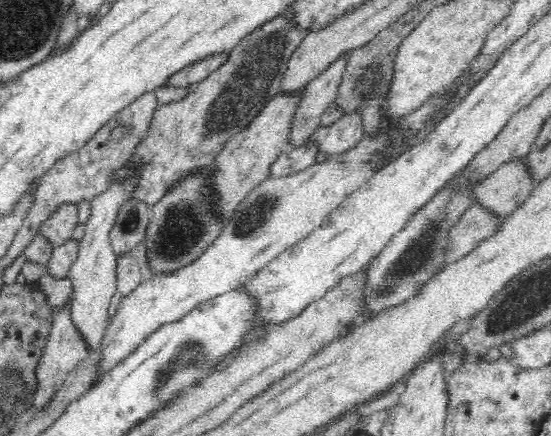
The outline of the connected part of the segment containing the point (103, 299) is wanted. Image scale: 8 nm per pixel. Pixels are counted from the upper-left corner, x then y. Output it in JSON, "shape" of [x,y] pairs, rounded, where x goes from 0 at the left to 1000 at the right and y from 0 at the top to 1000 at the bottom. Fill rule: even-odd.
{"shape":[[[243,415],[200,422],[189,440],[169,452],[163,500],[154,514],[154,537],[143,550],[140,589],[122,628],[132,658],[123,700],[129,732],[163,805],[178,803],[198,745],[194,736],[203,718],[200,690],[212,658],[212,583],[201,567],[198,532],[218,470],[234,454],[234,436],[241,422]]]}

